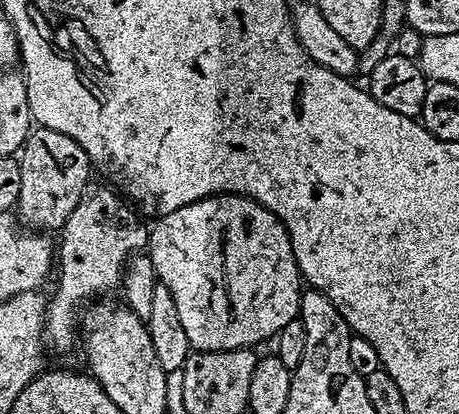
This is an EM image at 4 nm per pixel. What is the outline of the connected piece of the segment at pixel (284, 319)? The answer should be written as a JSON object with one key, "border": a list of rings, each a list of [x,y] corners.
{"border":[[[233,194],[209,196],[207,200],[197,200],[188,206],[180,206],[180,210],[172,210],[172,214],[159,216],[153,221],[153,224],[148,232],[148,255],[152,258],[152,266],[156,266],[159,284],[163,284],[171,291],[173,301],[176,302],[177,313],[180,314],[181,325],[184,326],[191,349],[200,352],[223,352],[224,350],[236,350],[237,348],[253,349],[254,344],[262,344],[265,340],[273,341],[278,332],[284,330],[284,326],[288,326],[288,322],[299,319],[298,307],[302,301],[304,284],[300,279],[290,235],[282,221],[276,218],[276,214],[269,212],[264,205],[250,200],[247,196]]]}

